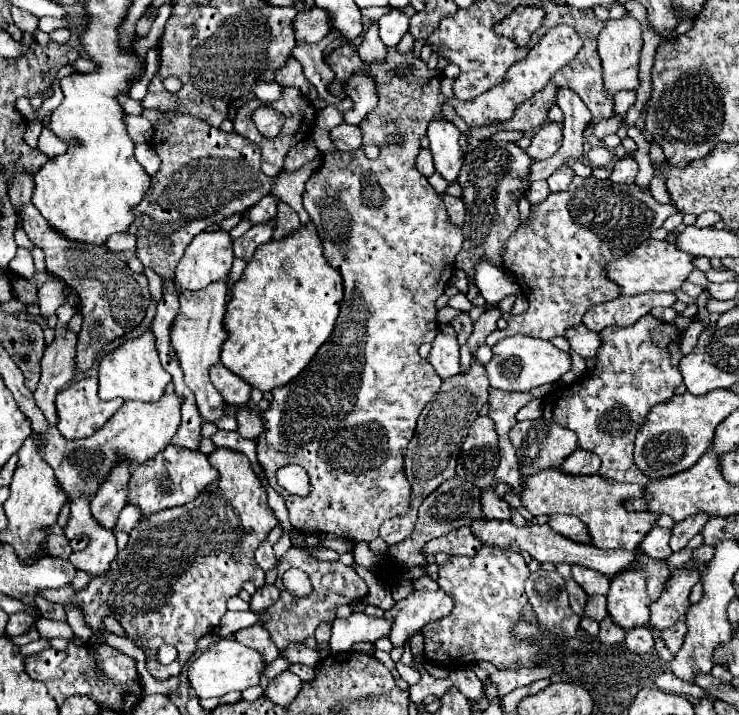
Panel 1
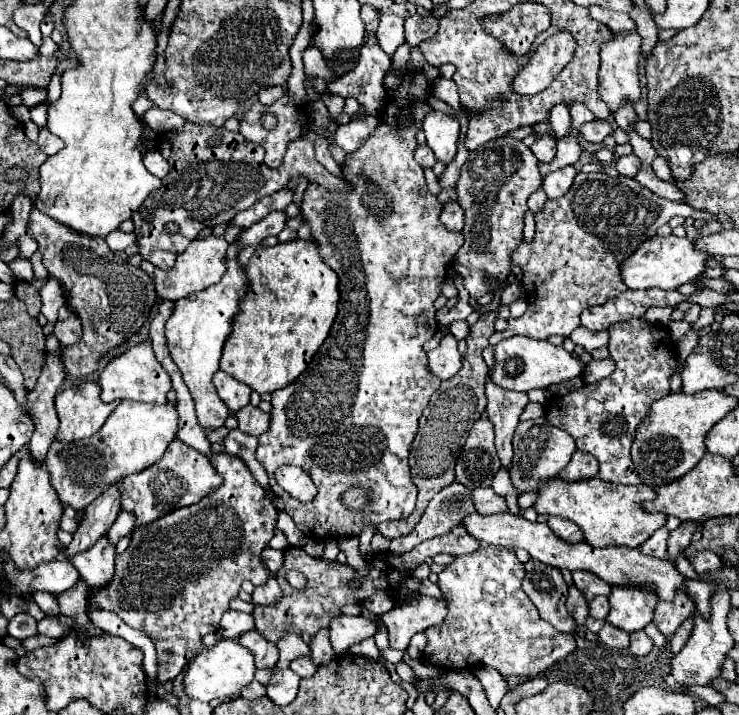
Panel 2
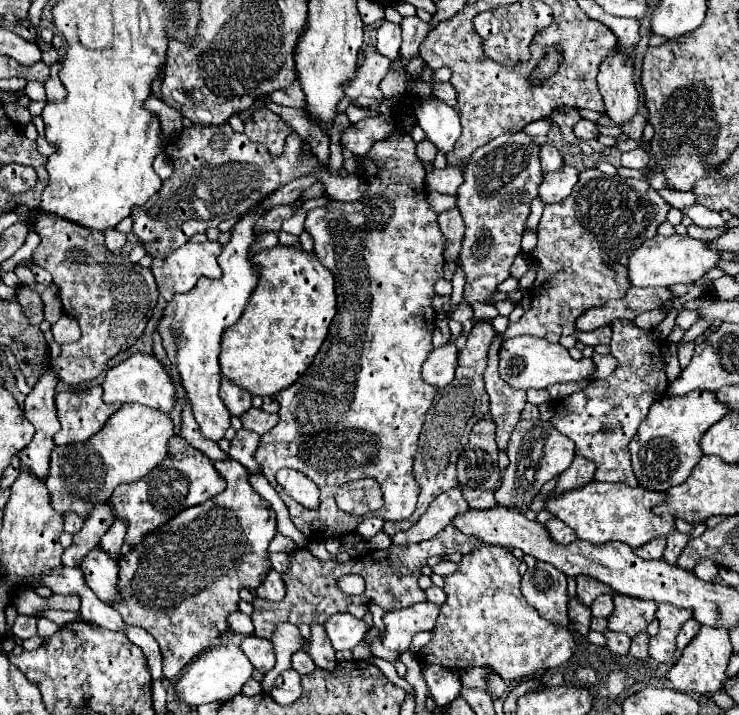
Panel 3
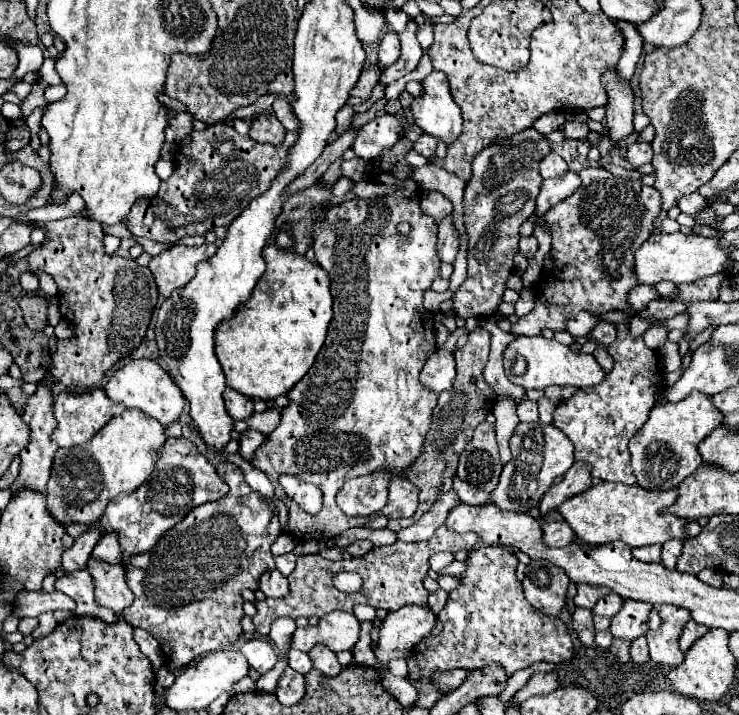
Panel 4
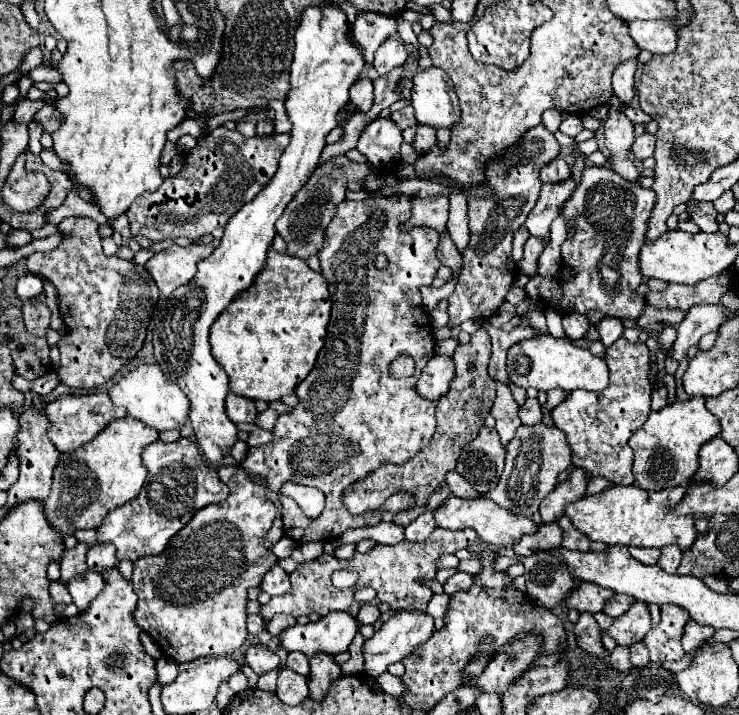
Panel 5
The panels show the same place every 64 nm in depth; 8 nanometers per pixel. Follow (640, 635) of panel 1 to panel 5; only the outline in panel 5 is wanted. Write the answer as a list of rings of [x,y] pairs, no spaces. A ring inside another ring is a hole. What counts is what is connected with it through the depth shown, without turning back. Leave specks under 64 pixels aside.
[[[642,642],[630,646],[630,662],[636,668],[644,668],[648,664],[648,648]]]

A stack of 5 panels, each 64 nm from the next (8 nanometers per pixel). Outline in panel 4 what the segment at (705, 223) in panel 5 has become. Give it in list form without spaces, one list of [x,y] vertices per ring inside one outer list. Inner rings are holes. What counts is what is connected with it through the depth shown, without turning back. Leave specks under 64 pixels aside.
[[[694,192],[692,196],[684,196],[684,200],[678,200],[678,208],[684,212],[684,214],[688,214],[688,216],[692,216],[694,220],[708,208],[708,204],[706,204],[708,200],[704,200],[698,192]]]

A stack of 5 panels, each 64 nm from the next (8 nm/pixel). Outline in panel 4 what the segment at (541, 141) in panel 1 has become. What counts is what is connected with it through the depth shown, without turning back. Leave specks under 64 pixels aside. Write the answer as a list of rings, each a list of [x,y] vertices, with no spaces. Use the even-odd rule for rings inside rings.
[[[550,152],[550,154],[540,162],[540,174],[542,174],[542,178],[564,176],[566,172],[568,172],[568,164],[566,164],[556,152]]]

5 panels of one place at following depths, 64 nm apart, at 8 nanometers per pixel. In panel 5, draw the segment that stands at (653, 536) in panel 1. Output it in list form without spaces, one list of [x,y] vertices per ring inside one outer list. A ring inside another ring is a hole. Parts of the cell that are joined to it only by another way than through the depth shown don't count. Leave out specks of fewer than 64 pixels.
[[[630,548],[630,554],[638,560],[638,562],[642,562],[642,564],[656,564],[656,560],[660,558],[660,550],[656,550],[656,548]]]

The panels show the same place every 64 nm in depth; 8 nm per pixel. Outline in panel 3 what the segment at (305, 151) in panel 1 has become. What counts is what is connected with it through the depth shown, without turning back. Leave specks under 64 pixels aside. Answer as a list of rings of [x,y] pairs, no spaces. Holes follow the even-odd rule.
[[[230,124],[220,126],[194,126],[184,128],[180,138],[166,144],[166,154],[174,164],[174,172],[162,182],[162,188],[148,204],[142,208],[132,208],[132,232],[144,242],[144,248],[154,258],[164,258],[170,250],[180,248],[188,242],[192,234],[216,228],[228,218],[246,214],[254,204],[264,200],[268,194],[288,184],[290,180],[318,172],[318,180],[326,184],[326,194],[334,200],[358,200],[366,192],[368,184],[356,176],[330,176],[328,170],[318,170],[318,160],[308,160],[308,164],[296,164],[296,152],[300,152],[300,136],[292,132],[286,140],[284,152],[272,156],[264,144],[248,140],[248,136],[238,134]]]

